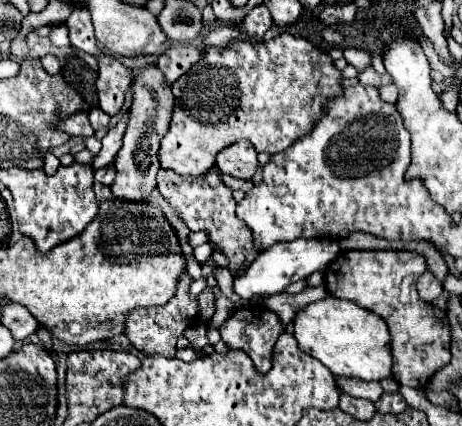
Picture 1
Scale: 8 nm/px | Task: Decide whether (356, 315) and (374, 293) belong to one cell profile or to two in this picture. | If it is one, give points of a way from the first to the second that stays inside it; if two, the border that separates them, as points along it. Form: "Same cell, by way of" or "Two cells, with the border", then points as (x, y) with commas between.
Two cells, with the border (329, 295), (355, 302), (358, 306), (378, 314), (388, 325), (390, 337)

